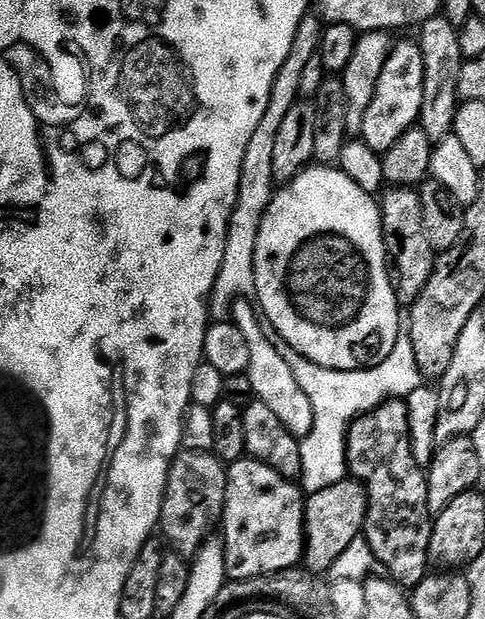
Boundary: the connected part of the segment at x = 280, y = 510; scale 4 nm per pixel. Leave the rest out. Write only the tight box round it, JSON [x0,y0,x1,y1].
[221,456,305,579]

